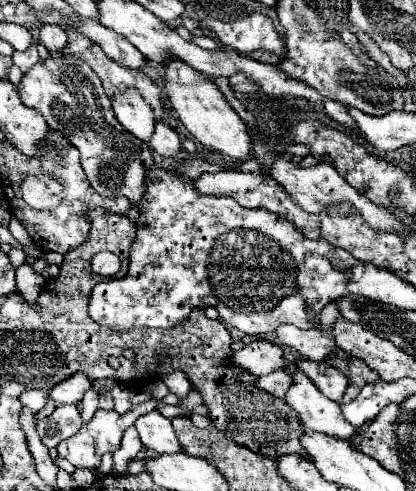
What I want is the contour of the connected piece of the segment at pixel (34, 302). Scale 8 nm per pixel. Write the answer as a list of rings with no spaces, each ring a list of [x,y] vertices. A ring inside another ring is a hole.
[[[22,264],[18,270],[16,270],[16,280],[18,280],[18,292],[24,296],[24,300],[34,308],[34,310],[40,310],[40,304],[38,304],[38,296],[40,296],[40,288],[44,288],[46,280],[36,274],[32,270],[32,266],[28,264]]]

